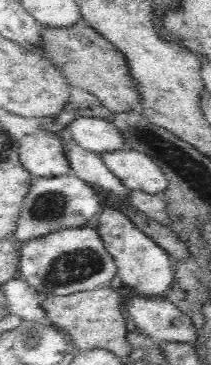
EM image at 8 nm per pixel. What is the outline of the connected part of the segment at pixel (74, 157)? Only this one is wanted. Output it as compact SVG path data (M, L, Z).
M61 134L60 136L63 146L65 146L67 159L70 160L72 174L82 178L95 188L109 190L112 198L124 200L126 206L132 206L131 189L125 186L123 181L106 166L101 154L86 150L74 138L66 139Z

